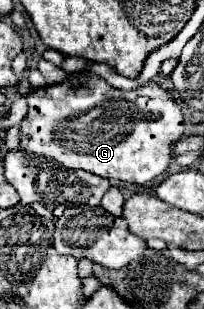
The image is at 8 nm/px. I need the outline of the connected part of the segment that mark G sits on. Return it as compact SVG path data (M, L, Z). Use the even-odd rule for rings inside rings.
M90 71L70 73L58 85L34 89L28 95L28 115L20 121L20 147L34 157L50 157L66 169L84 169L94 175L144 185L164 173L174 159L174 145L184 135L184 115L172 91L148 81L136 91L106 91L106 81Z

